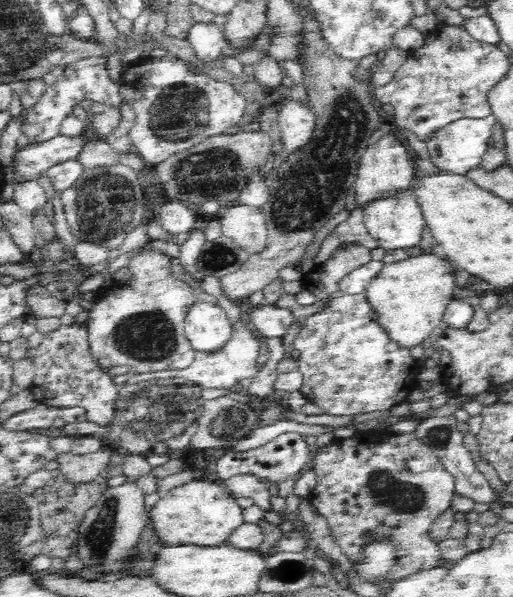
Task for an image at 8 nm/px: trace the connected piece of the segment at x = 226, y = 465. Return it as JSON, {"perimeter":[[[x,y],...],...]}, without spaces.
{"perimeter":[[[285,432],[265,445],[248,451],[235,452],[229,449],[216,462],[216,473],[220,482],[233,475],[252,474],[260,478],[267,478],[275,487],[276,484],[284,481],[287,477],[291,477],[304,469],[304,465],[308,461],[308,453],[310,453],[310,447],[308,447],[308,441],[302,433]]]}

